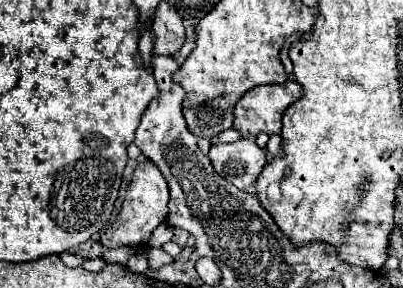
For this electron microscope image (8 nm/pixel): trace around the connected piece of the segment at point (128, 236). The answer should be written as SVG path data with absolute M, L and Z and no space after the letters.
M143 160L131 178L131 184L127 188L127 196L121 204L121 212L117 216L117 220L113 222L111 228L105 230L105 234L101 234L99 242L105 248L119 248L119 246L133 246L135 250L147 246L149 236L153 234L153 230L167 220L167 202L169 202L169 186L167 180L163 178L163 174L159 172L159 168L155 164L151 164L149 160Z

